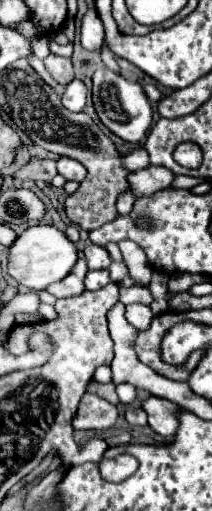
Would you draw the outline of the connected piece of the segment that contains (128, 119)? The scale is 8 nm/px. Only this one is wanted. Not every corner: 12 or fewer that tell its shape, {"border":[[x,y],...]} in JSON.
{"border":[[99,68],[93,106],[127,142],[151,130],[153,108],[139,82]]}

